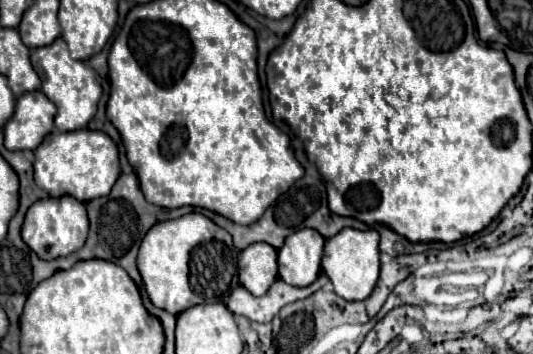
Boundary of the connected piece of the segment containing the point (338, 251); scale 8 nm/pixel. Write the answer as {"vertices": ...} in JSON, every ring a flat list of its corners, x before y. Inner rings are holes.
{"vertices":[[345,227,341,233,325,241,321,267,335,285,335,293,347,301,367,299,379,277,379,233,375,229,359,231]]}

